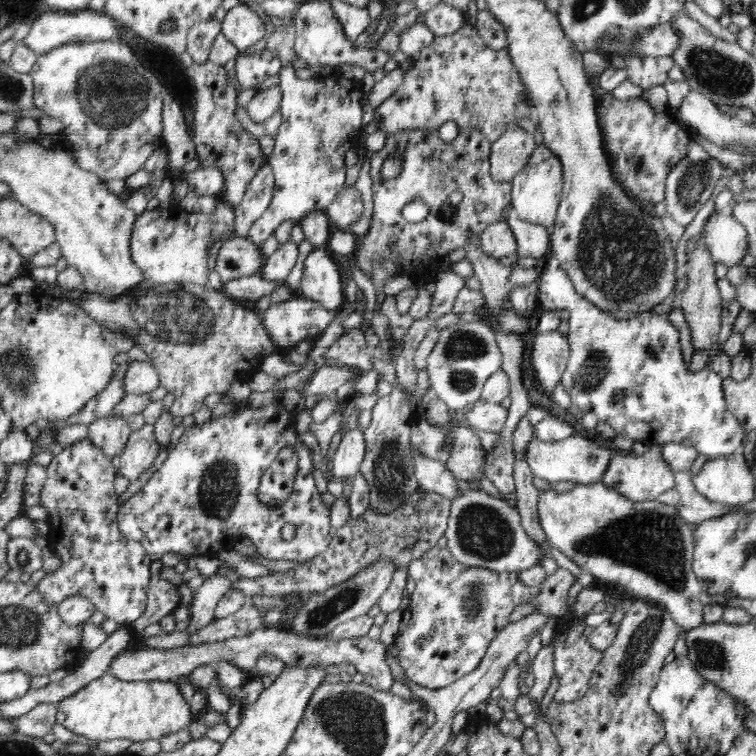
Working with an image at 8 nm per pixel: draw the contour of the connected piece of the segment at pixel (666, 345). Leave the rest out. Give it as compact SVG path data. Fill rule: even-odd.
M550 242L548 247L549 253L537 278L538 304L544 311L568 310L569 359L560 382L569 394L571 404L576 405L582 413L596 414L600 420L612 426L616 435L630 438L634 442L660 446L667 442L680 443L687 438L692 441L692 447L708 458L741 451L745 432L738 419L727 409L723 379L708 366L697 372L688 369L680 349L679 332L668 320L667 314L651 314L646 311L630 320L615 318L613 312L598 308L576 291L567 272L560 268L560 261L555 260Z

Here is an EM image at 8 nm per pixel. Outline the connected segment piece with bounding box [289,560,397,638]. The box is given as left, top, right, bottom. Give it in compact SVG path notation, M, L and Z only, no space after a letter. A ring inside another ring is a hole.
M378 560L376 564L360 570L350 580L332 586L320 596L307 600L290 622L289 630L300 637L322 638L334 630L336 625L367 615L390 586L396 570L392 560Z

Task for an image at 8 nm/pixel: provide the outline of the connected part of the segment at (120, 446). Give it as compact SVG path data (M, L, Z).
M112 414L89 424L87 438L108 458L113 459L124 452L131 432L125 418Z

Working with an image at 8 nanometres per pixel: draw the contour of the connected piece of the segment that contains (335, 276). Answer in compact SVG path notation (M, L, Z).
M327 246L307 255L297 295L312 299L328 310L339 309L343 301L342 274Z

